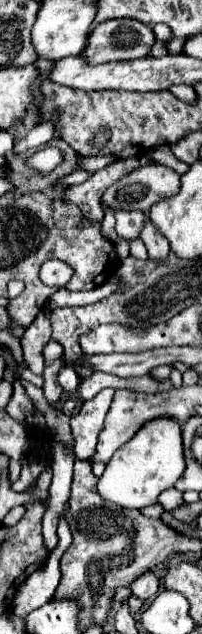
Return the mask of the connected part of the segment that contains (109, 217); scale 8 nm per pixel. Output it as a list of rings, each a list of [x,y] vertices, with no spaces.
[[[102,206],[104,210],[104,222],[102,222],[102,230],[104,230],[104,236],[108,236],[108,240],[116,240],[118,234],[114,234],[114,212],[110,210],[110,206]]]

